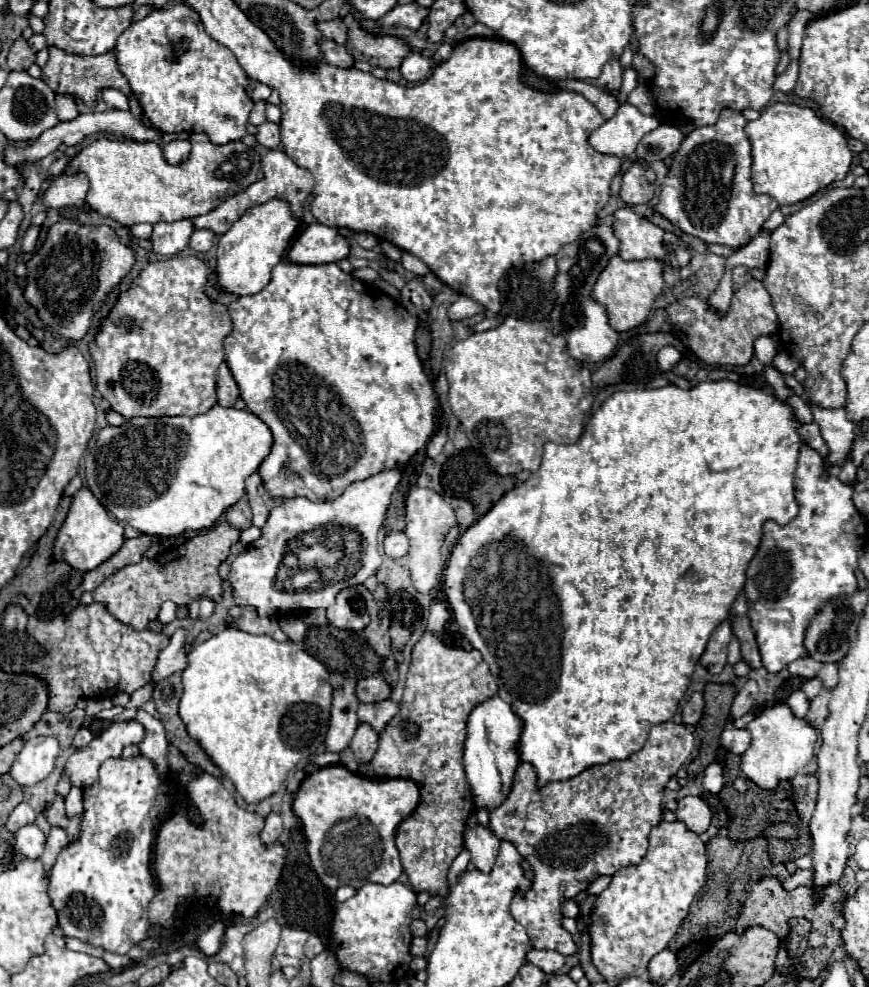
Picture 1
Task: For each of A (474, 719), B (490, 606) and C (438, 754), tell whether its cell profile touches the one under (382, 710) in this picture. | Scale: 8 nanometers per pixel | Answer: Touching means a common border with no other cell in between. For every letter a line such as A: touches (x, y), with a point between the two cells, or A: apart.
A: apart
B: apart
C: touches (391, 719)

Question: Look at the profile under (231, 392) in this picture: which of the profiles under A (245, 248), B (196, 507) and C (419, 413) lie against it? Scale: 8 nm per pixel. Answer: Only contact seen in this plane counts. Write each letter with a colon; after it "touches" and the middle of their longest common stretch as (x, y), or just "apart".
A: apart
B: touches (224, 406)
C: touches (233, 378)

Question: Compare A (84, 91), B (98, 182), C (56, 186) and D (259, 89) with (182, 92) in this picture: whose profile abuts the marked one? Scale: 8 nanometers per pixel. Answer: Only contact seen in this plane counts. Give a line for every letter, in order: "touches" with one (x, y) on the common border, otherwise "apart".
A: touches (122, 72)
B: touches (212, 142)
C: apart
D: touches (246, 92)

